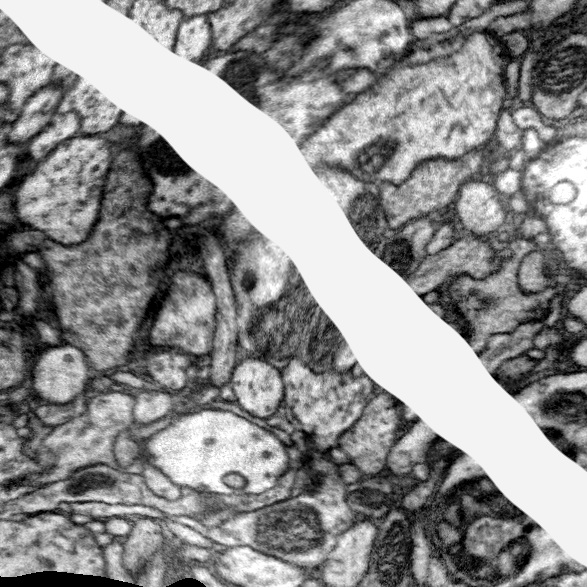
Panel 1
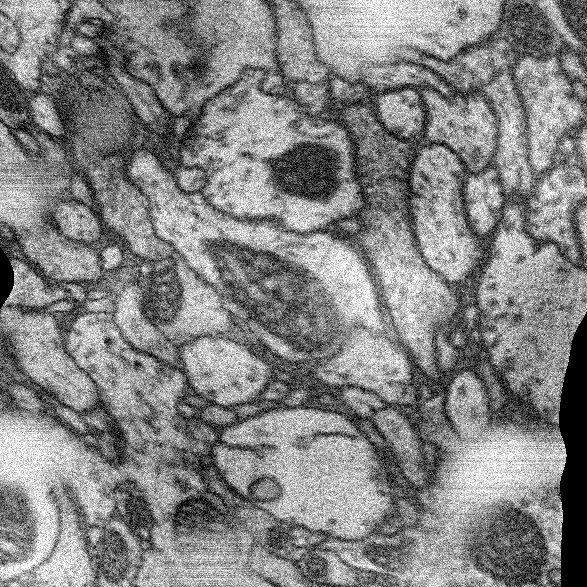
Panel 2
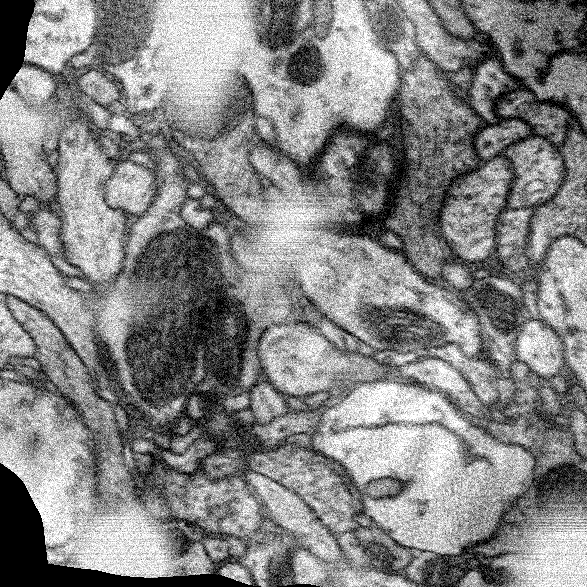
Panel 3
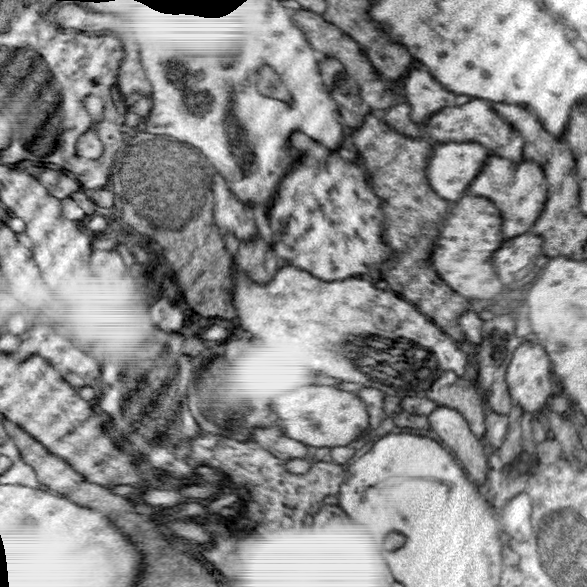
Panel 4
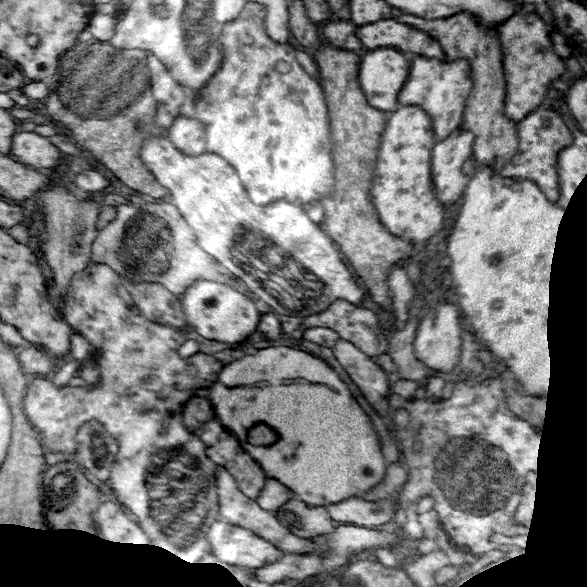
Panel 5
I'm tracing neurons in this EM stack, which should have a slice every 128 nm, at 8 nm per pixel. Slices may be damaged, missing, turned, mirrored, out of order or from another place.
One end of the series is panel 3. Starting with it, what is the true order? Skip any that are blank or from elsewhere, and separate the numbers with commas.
3, 4, 5, 2, 1

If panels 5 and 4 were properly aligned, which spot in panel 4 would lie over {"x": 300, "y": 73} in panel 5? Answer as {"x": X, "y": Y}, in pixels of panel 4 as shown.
{"x": 349, "y": 164}

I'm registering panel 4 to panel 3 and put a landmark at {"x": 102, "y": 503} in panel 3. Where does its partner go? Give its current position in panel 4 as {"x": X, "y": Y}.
{"x": 115, "y": 586}

